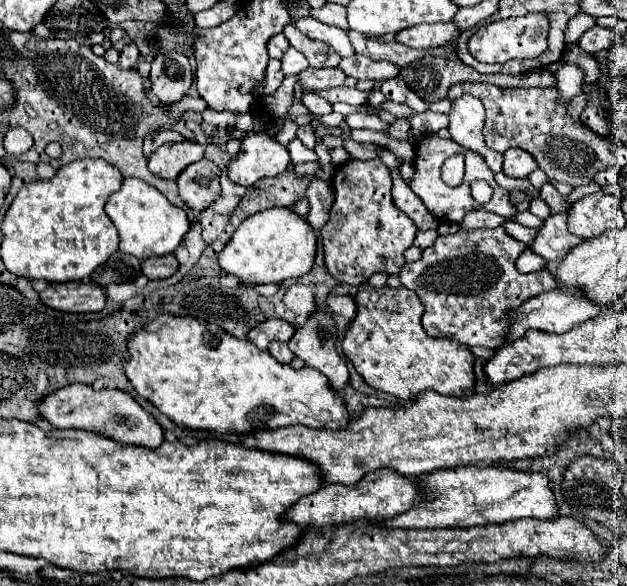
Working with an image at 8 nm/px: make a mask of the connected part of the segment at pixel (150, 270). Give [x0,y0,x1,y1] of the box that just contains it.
[141,254,179,280]

